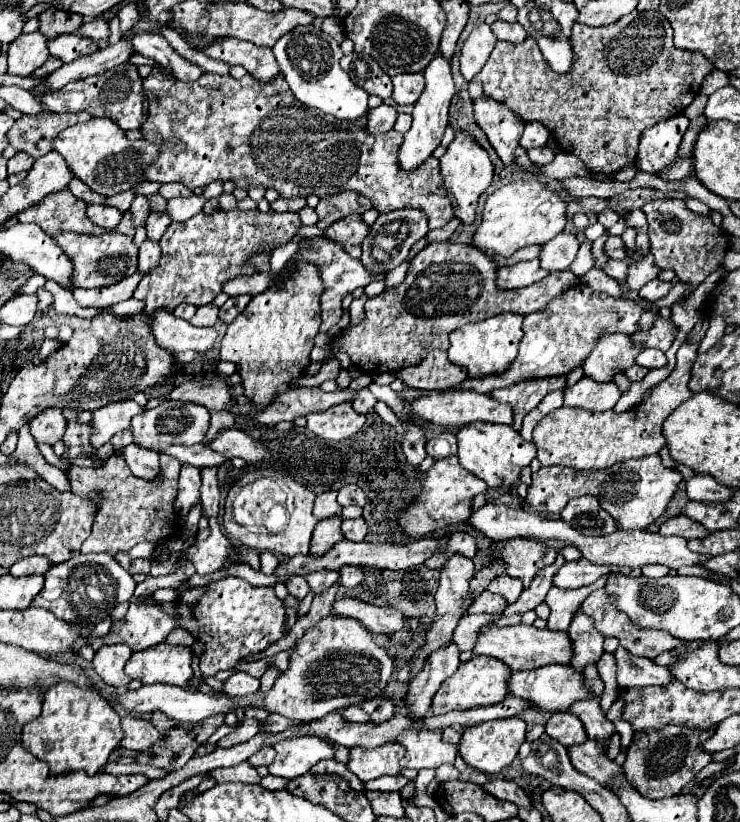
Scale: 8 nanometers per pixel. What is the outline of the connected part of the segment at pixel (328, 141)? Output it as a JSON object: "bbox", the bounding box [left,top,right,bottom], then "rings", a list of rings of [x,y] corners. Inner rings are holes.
{"bbox":[140,65,454,229],"rings":[[[158,65],[152,67],[152,73],[144,79],[144,91],[150,99],[150,115],[148,119],[142,123],[140,127],[140,133],[146,141],[150,143],[164,143],[164,151],[160,151],[156,163],[152,163],[152,167],[146,167],[144,169],[144,179],[146,181],[156,181],[156,183],[182,183],[186,185],[188,189],[194,189],[194,187],[202,187],[202,185],[208,185],[212,181],[234,181],[236,187],[242,187],[242,189],[248,189],[250,185],[264,185],[264,187],[272,187],[276,189],[282,197],[308,197],[310,193],[318,195],[318,197],[328,197],[328,195],[336,195],[340,191],[358,191],[362,195],[366,195],[378,213],[388,213],[388,211],[394,211],[394,209],[402,209],[402,207],[416,207],[416,209],[422,209],[426,215],[428,215],[428,221],[430,221],[430,229],[438,229],[438,227],[444,227],[452,217],[454,217],[454,209],[448,201],[448,197],[444,195],[442,191],[442,175],[440,175],[440,163],[438,159],[430,157],[428,163],[424,163],[422,167],[414,170],[414,175],[411,172],[405,172],[398,167],[398,161],[396,161],[396,153],[398,153],[398,147],[402,143],[402,135],[396,133],[396,131],[388,131],[388,133],[380,133],[380,135],[370,135],[364,127],[366,127],[366,117],[354,121],[354,123],[348,123],[350,127],[348,129],[338,129],[336,125],[342,123],[338,121],[336,117],[330,117],[322,111],[316,111],[316,109],[310,109],[306,105],[302,105],[290,91],[288,83],[282,79],[282,75],[274,81],[274,83],[260,83],[256,81],[252,75],[246,75],[242,79],[234,79],[230,75],[214,75],[214,73],[204,73],[198,81],[192,81],[192,83],[184,83],[184,81],[178,81],[178,79],[170,79],[163,74],[162,69]]]}

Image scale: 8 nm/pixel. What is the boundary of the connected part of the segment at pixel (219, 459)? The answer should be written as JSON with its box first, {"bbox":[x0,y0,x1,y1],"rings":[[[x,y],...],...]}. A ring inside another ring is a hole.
{"bbox":[160,443,228,467],"rings":[[[198,443],[192,447],[180,447],[180,445],[172,445],[160,453],[172,455],[182,463],[194,465],[194,467],[220,467],[222,463],[226,463],[228,459],[216,451],[212,451],[206,443]]]}

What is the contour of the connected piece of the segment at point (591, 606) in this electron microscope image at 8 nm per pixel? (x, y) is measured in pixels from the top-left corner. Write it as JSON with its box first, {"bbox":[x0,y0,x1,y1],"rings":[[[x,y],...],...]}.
{"bbox":[582,589,686,659],"rings":[[[598,589],[594,591],[584,603],[582,603],[582,611],[590,617],[594,617],[596,621],[596,629],[604,635],[604,637],[616,637],[620,641],[622,647],[626,647],[628,651],[632,651],[632,655],[640,655],[640,657],[648,657],[654,659],[664,651],[680,651],[686,645],[682,641],[678,641],[676,645],[668,643],[668,633],[660,631],[660,629],[640,629],[636,627],[624,613],[620,613],[620,609],[616,607],[616,601],[612,599],[612,595],[608,595],[608,591]]]}

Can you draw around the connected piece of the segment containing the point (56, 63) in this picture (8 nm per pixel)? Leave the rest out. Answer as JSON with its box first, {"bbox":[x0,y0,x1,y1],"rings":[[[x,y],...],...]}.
{"bbox":[32,57,62,77],"rings":[[[50,57],[42,67],[38,67],[34,73],[32,73],[32,77],[44,77],[44,75],[50,75],[52,71],[56,71],[56,69],[60,69],[62,67],[62,63],[60,63],[60,59],[56,59],[56,57]]]}

